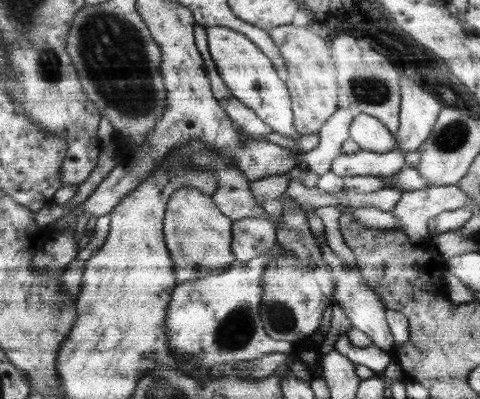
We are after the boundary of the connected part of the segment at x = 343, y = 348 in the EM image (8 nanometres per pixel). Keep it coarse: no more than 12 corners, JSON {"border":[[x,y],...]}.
{"border":[[340,334],[334,349],[356,364],[381,373],[393,354],[372,344],[354,346],[348,334]]}

